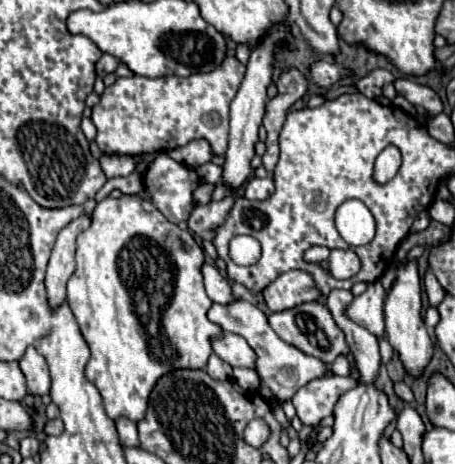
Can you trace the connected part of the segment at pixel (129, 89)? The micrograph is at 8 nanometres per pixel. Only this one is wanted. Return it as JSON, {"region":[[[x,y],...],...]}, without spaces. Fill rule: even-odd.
{"region":[[[229,56],[209,74],[193,74],[189,78],[117,78],[101,94],[101,102],[93,106],[93,124],[97,126],[97,144],[105,156],[141,156],[153,152],[169,152],[191,140],[205,138],[211,142],[213,154],[225,154],[229,134],[229,104],[245,76],[245,66]]]}

